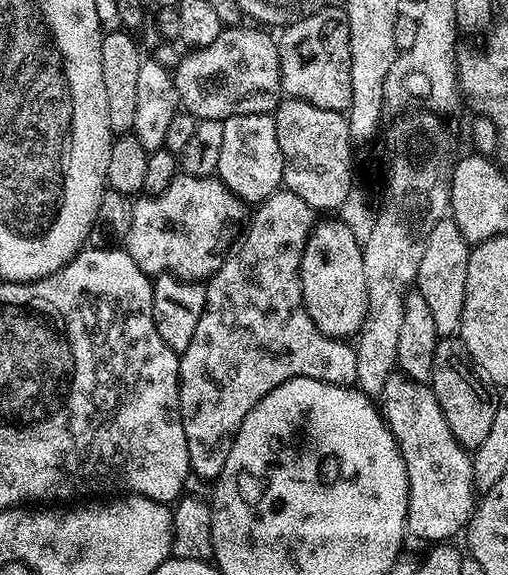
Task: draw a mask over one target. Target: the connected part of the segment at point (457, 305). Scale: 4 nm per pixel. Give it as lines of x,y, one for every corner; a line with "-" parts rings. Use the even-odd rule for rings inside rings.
452,218
436,222
436,226
432,226
432,234
428,234
428,246
424,246
424,258
420,258
418,266
416,291
424,294
424,302
430,307
439,337
453,336
462,327
464,282
468,282
471,247

